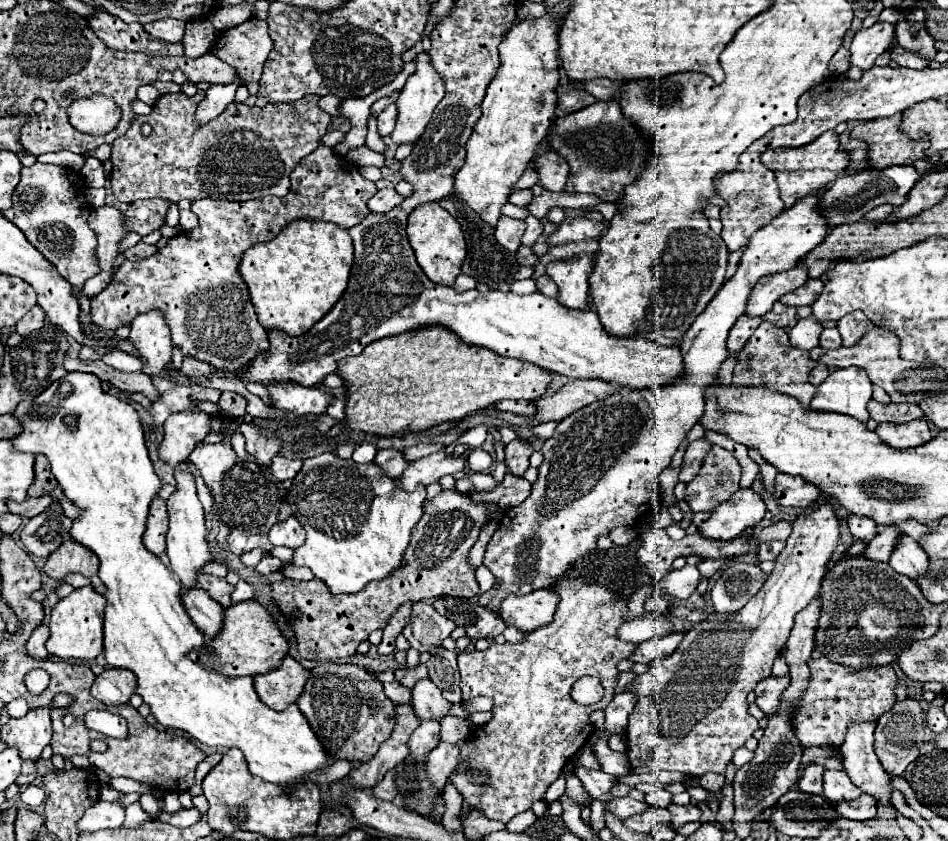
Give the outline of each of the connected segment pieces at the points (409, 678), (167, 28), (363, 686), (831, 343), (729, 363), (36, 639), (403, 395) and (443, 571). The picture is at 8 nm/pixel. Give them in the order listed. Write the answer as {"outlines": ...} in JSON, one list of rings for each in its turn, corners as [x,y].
{"outlines":[[[[419,664],[417,668],[411,668],[411,670],[395,670],[395,678],[401,686],[413,690],[413,686],[423,680],[423,678],[429,678],[429,672],[427,672],[427,666],[425,664]]],[[[161,18],[149,24],[143,24],[145,32],[149,32],[153,38],[165,40],[165,42],[181,42],[185,32],[185,22],[175,18]]],[[[317,664],[311,670],[305,692],[299,696],[297,706],[301,714],[307,718],[315,736],[321,740],[325,752],[329,752],[333,760],[371,760],[381,742],[385,742],[395,728],[395,704],[385,696],[381,682],[375,680],[373,672],[367,672],[365,668],[353,664]]],[[[837,328],[823,330],[823,334],[821,334],[821,346],[823,346],[823,348],[841,348],[839,330],[837,330]]],[[[729,354],[727,360],[725,360],[725,364],[721,364],[721,372],[719,372],[719,380],[721,380],[721,384],[731,384],[735,364],[737,364],[737,356],[735,356],[735,354]]],[[[41,624],[41,626],[31,634],[31,638],[27,640],[27,652],[29,652],[29,656],[33,656],[33,658],[49,658],[51,654],[49,654],[47,648],[45,648],[47,638],[49,638],[49,628],[47,628],[45,624]]],[[[423,328],[421,332],[405,332],[405,336],[391,336],[375,340],[359,356],[351,356],[339,362],[339,376],[347,382],[345,388],[345,426],[353,432],[371,432],[379,436],[395,436],[401,432],[423,432],[435,424],[447,420],[459,420],[477,410],[489,408],[495,400],[537,400],[549,384],[551,372],[537,368],[525,360],[513,360],[489,352],[489,348],[477,348],[457,340],[447,328]]],[[[443,490],[437,494],[437,498],[425,500],[423,516],[411,532],[403,566],[389,578],[371,582],[363,592],[333,596],[317,578],[311,582],[273,582],[273,600],[279,604],[281,612],[297,634],[299,654],[315,662],[339,662],[355,656],[357,646],[367,640],[373,630],[383,630],[389,616],[393,616],[393,612],[405,602],[439,598],[441,594],[473,598],[479,584],[475,580],[475,570],[467,564],[467,554],[479,538],[479,532],[487,522],[487,514],[493,508],[493,504],[475,504],[453,490]]]]}

